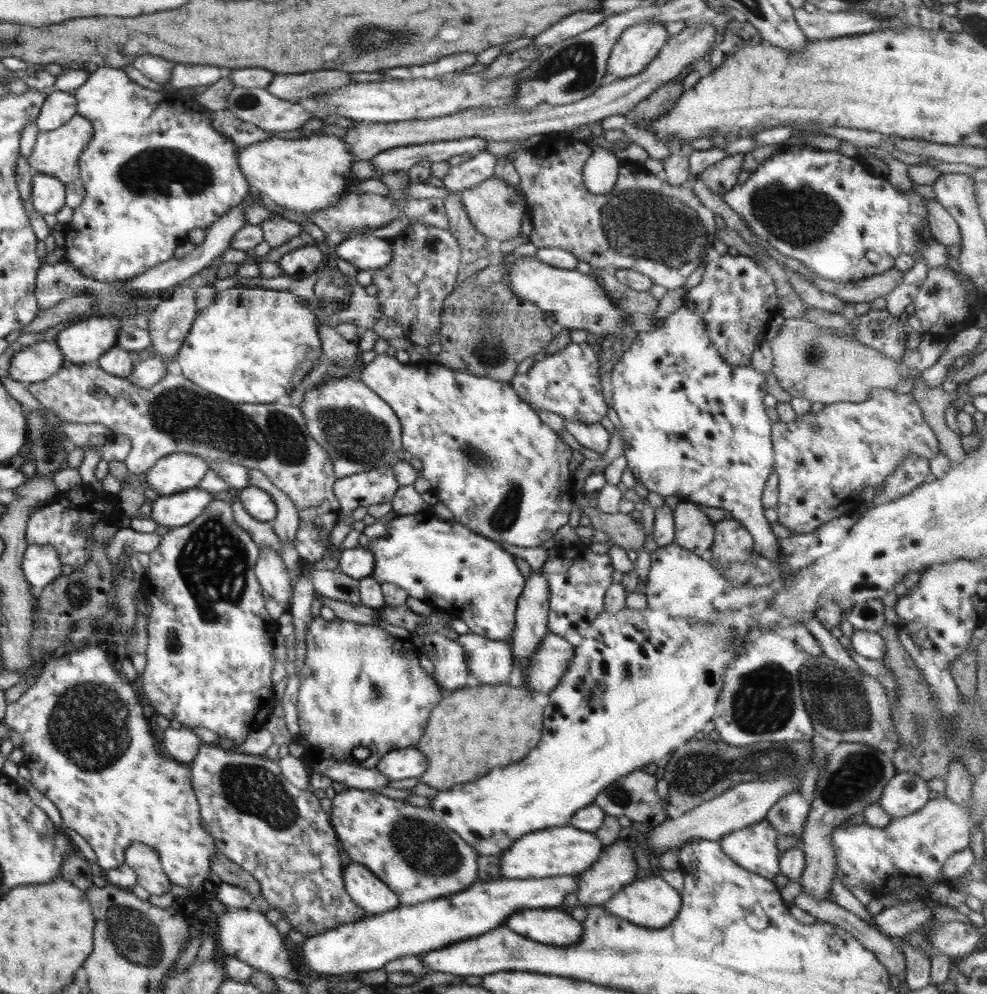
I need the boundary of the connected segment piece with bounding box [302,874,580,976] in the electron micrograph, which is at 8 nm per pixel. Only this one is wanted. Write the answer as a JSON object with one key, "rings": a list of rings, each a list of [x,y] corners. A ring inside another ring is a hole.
{"rings":[[[580,874],[572,876],[555,876],[541,879],[498,879],[488,882],[477,880],[463,891],[443,899],[426,901],[412,905],[398,905],[389,911],[367,916],[364,919],[341,924],[328,932],[308,936],[302,945],[302,958],[312,974],[320,976],[347,975],[348,972],[369,972],[384,968],[386,964],[404,956],[420,956],[435,951],[468,937],[483,935],[492,929],[501,927],[514,912],[526,909],[558,908],[558,904],[574,893],[579,887]]]}

